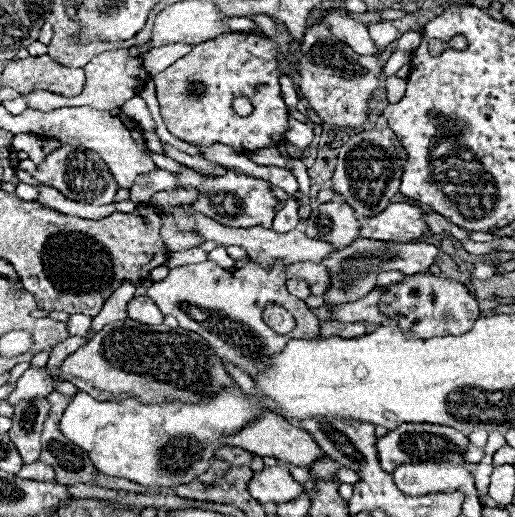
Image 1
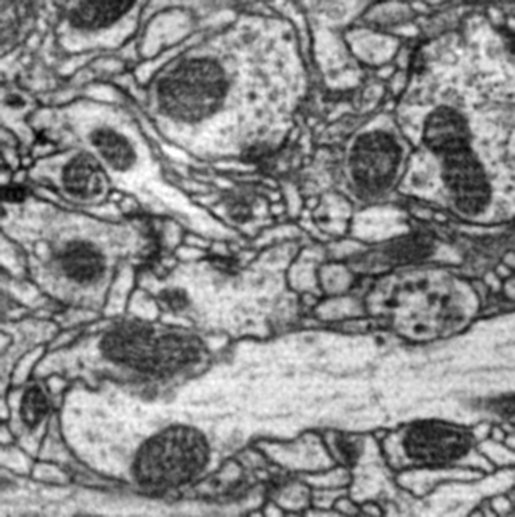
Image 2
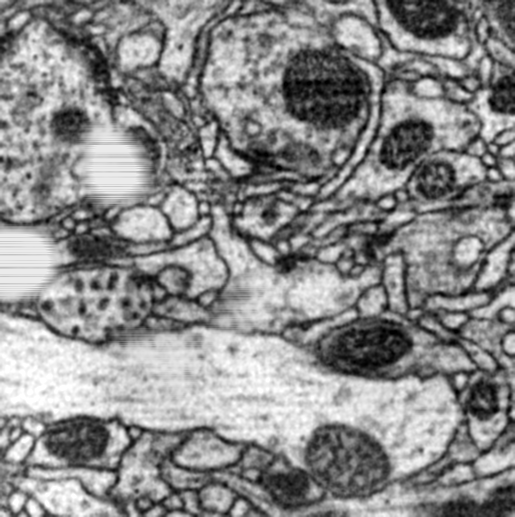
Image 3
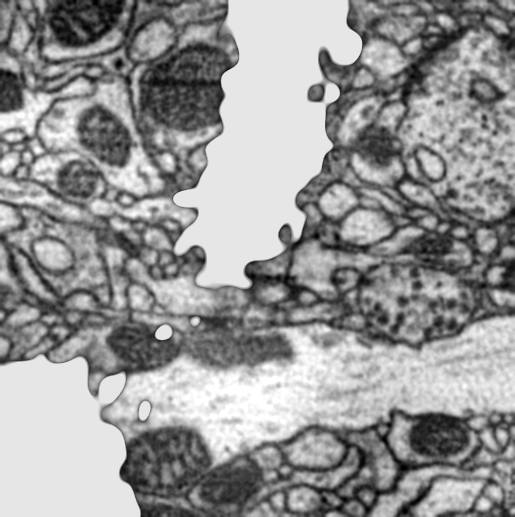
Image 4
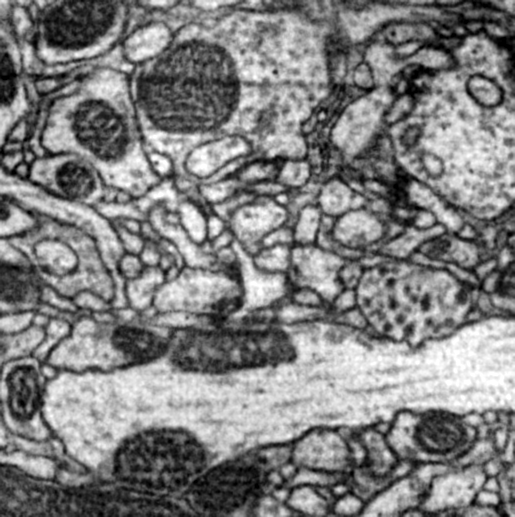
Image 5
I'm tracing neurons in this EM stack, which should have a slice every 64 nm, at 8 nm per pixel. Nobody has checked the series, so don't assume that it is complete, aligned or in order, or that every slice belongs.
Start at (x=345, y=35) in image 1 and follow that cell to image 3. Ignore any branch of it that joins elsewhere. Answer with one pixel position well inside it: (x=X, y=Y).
(x=138, y=50)

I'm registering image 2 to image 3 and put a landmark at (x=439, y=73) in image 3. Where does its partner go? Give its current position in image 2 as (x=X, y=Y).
(x=75, y=73)

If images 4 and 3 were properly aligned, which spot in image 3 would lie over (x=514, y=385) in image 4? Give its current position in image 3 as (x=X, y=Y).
(x=0, y=385)

